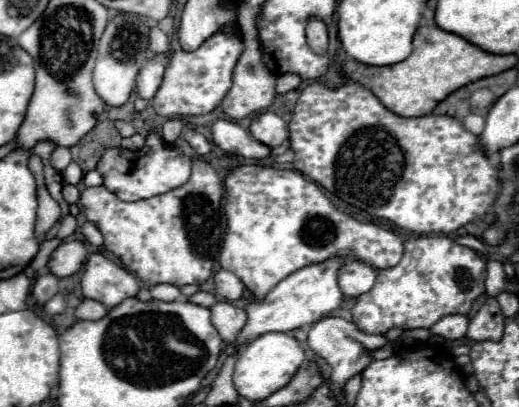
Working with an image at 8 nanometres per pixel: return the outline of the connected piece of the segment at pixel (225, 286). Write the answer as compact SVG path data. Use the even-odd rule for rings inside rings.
M220 269L216 275L214 275L214 291L220 299L226 299L226 301L236 301L242 297L242 291L244 291L244 283L230 271L226 269Z

